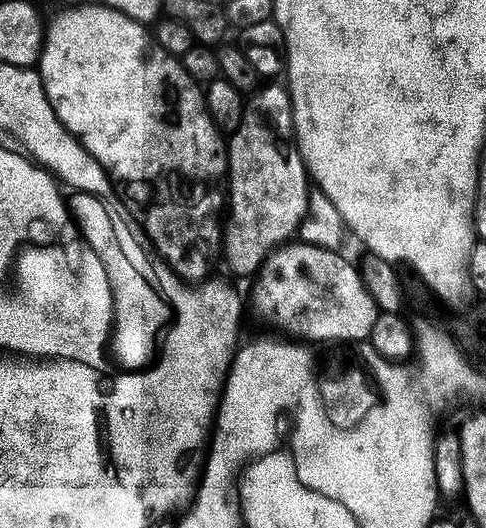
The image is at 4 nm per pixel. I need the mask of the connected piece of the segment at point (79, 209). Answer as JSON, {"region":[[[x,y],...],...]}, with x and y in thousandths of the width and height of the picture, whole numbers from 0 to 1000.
{"region":[[[146,366],[140,396],[169,456],[185,464],[198,485],[206,485],[206,500],[214,500],[214,515],[222,523],[222,538],[235,563],[230,670],[243,676],[243,686],[251,691],[245,695],[282,705],[319,676],[329,627],[344,616],[354,595],[344,566],[325,559],[323,545],[300,528],[302,521],[280,509],[255,470],[247,470],[247,455],[239,455],[239,432],[230,432],[230,417],[222,409],[222,390],[198,369]]]}

